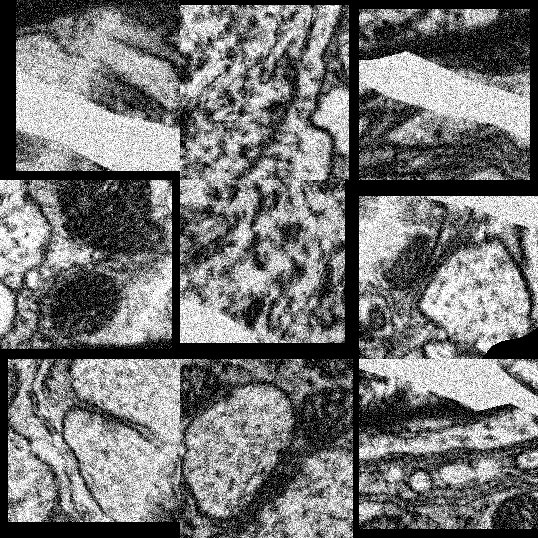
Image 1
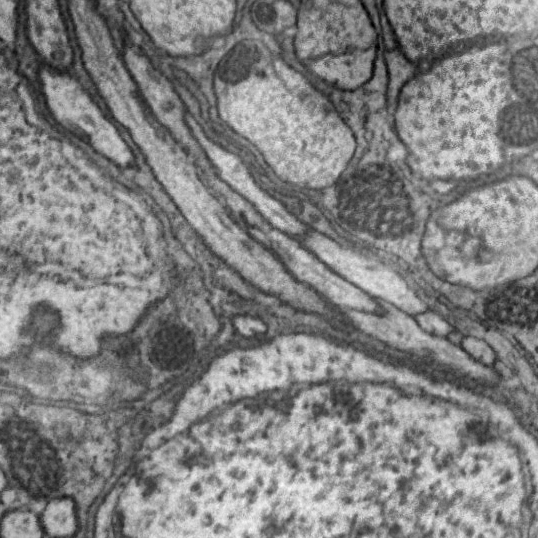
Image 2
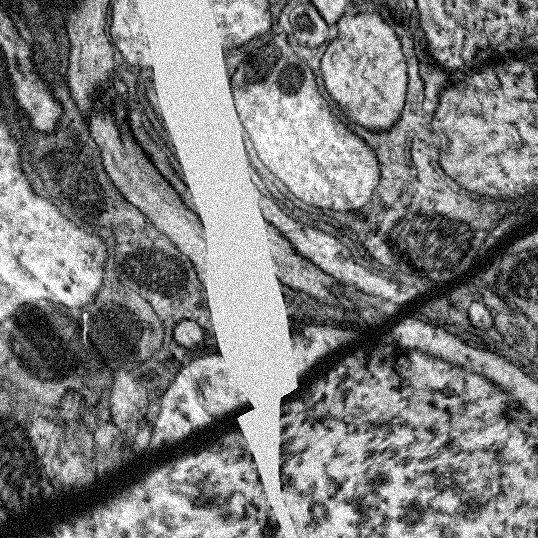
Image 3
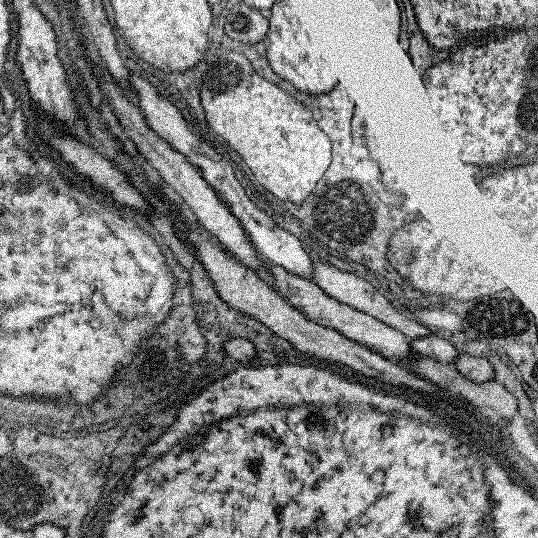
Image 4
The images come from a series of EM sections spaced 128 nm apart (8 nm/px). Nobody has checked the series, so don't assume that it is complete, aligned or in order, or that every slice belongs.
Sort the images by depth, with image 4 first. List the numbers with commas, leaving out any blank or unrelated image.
4, 2, 3, 1

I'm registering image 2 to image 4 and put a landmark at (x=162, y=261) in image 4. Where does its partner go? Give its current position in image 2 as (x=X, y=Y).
(x=185, y=247)

